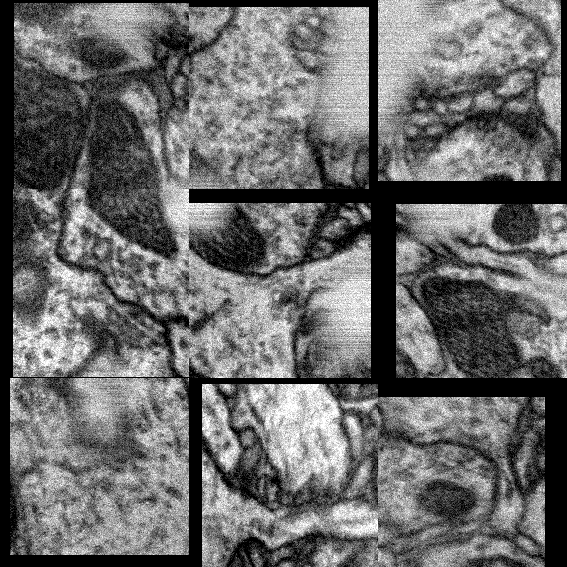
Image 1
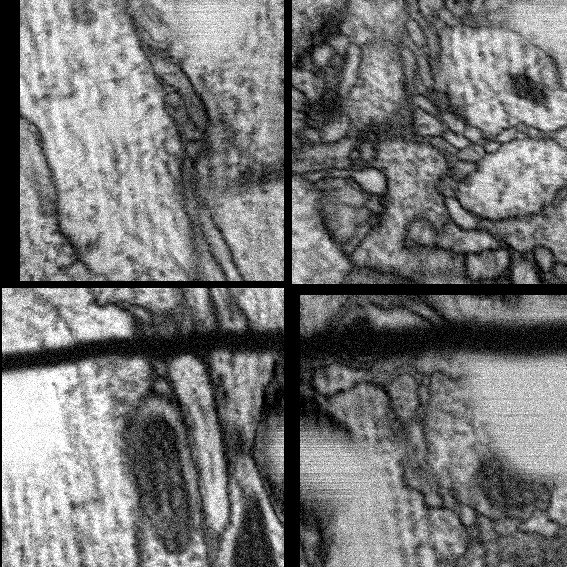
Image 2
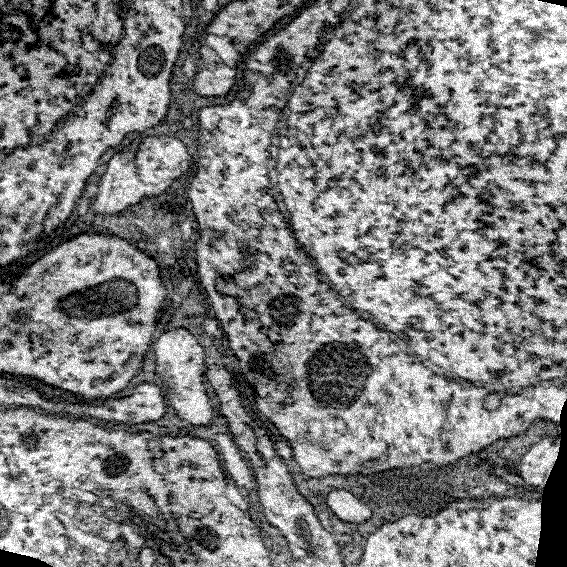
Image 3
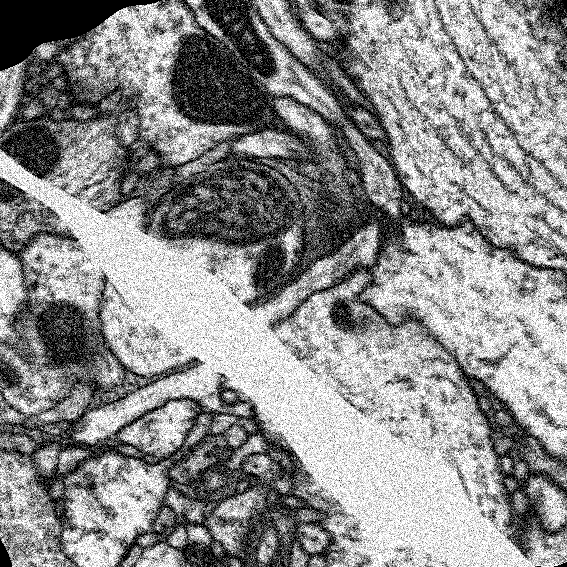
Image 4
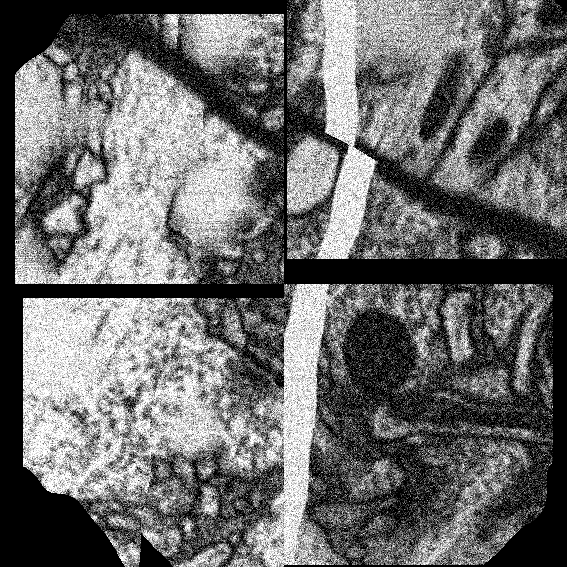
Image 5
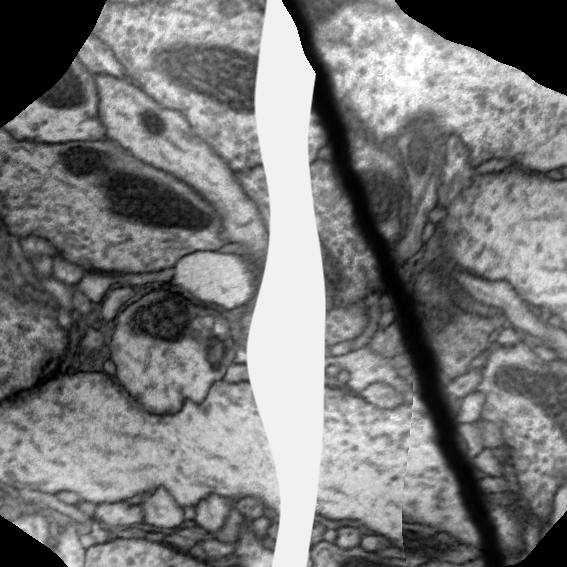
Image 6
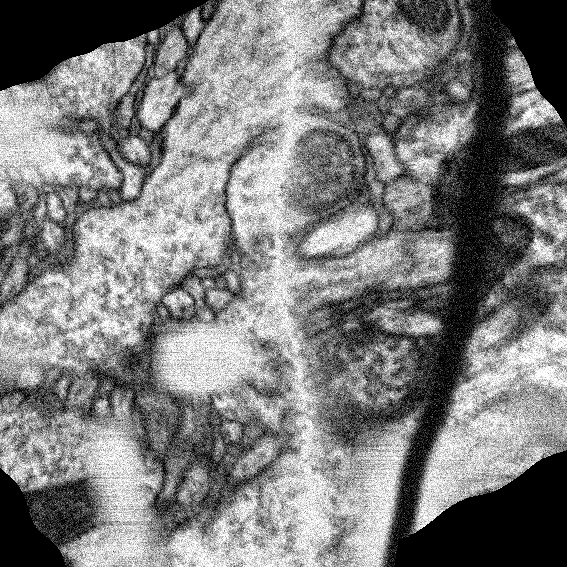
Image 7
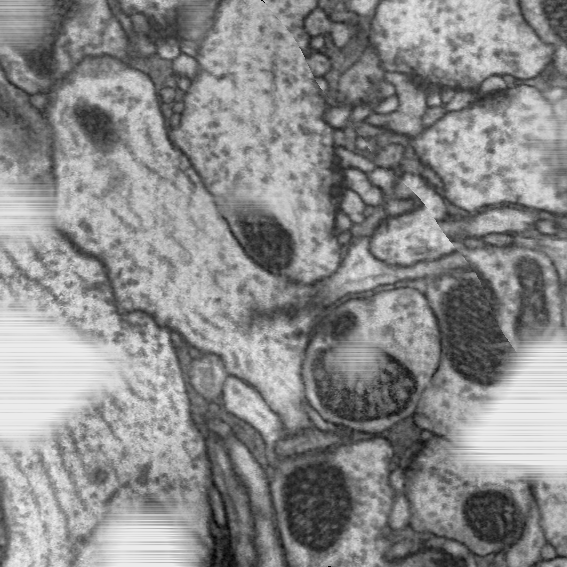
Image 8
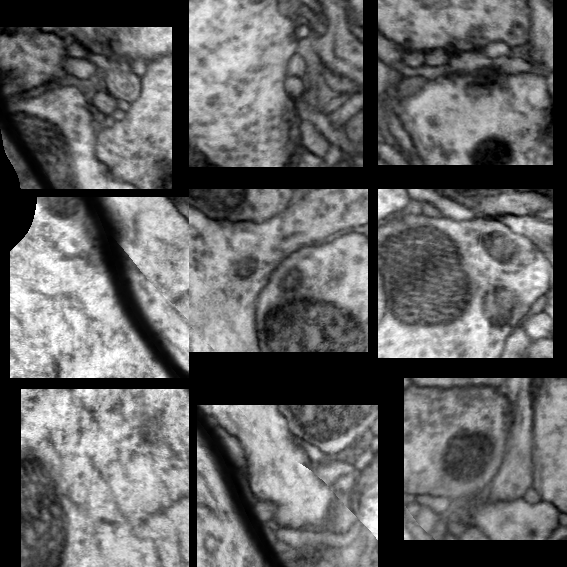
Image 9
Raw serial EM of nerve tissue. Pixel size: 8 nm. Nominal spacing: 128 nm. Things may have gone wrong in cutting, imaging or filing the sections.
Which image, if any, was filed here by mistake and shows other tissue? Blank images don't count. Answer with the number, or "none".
3

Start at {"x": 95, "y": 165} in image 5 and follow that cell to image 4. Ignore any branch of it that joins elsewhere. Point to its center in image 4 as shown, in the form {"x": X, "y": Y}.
{"x": 64, "y": 338}

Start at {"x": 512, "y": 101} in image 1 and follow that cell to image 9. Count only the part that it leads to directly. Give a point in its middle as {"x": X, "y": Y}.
{"x": 506, "y": 65}

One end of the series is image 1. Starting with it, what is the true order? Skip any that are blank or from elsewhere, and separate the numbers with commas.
1, 9, 8, 4, 2, 7, 6, 5

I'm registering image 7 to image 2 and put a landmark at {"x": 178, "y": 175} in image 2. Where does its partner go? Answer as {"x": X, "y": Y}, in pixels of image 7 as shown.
{"x": 254, "y": 464}

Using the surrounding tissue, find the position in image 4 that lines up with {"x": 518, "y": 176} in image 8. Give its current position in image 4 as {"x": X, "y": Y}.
{"x": 77, "y": 484}

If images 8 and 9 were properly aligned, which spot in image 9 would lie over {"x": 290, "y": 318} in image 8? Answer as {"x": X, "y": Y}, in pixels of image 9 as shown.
{"x": 236, "y": 271}

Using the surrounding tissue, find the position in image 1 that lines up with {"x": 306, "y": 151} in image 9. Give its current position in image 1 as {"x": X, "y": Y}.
{"x": 331, "y": 213}

